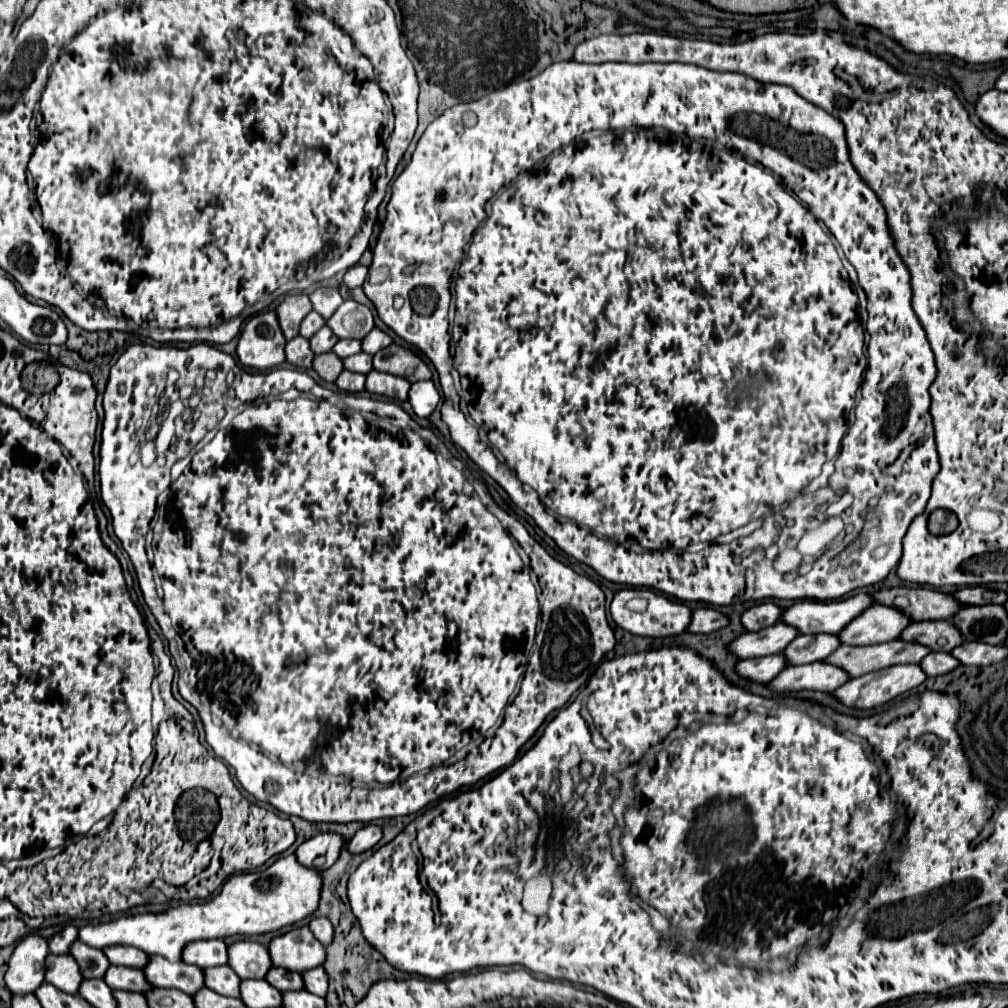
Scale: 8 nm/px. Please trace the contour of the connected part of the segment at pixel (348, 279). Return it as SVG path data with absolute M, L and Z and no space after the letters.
M354 265L354 267L350 267L350 269L344 273L344 285L346 285L348 289L360 287L360 285L366 281L366 275L368 275L368 269L366 269L366 267Z

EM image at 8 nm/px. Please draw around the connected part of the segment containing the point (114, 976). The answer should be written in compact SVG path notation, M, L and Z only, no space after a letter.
M112 965L106 971L104 981L112 989L134 991L134 993L142 993L142 995L146 995L152 989L152 985L148 983L146 975L140 969L132 969L132 967L116 967L116 965Z

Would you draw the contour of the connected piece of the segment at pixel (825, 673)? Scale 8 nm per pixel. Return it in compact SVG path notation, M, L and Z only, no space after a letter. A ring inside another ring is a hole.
M816 661L816 663L786 667L774 681L770 681L770 687L780 693L798 691L798 689L836 691L846 681L848 681L848 675L844 675L840 667L832 667L830 663Z

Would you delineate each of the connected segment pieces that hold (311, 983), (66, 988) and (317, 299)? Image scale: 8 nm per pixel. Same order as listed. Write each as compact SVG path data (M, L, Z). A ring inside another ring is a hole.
M322 967L306 971L306 973L302 973L302 977L304 977L306 991L310 991L318 997L324 997L328 993L328 973Z
M48 955L46 981L64 993L78 995L84 977L80 975L80 967L76 959L72 959L72 955Z
M318 287L316 291L310 293L310 301L314 305L314 311L318 311L324 319L330 319L330 315L342 305L342 297L338 289L332 287Z

